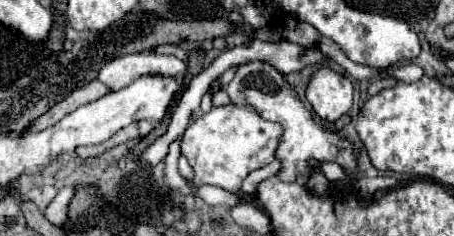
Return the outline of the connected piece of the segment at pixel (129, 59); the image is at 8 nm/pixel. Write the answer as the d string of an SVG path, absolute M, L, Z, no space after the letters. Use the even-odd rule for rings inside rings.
M153 51L133 53L125 55L125 59L115 59L113 63L107 63L99 79L111 89L119 91L121 87L127 87L133 79L149 75L149 73L161 73L161 75L185 75L187 63L177 59L175 55L157 55Z

